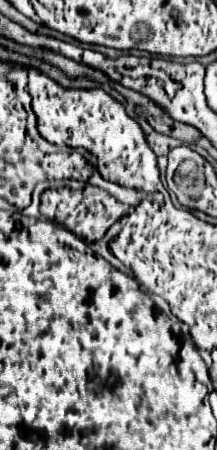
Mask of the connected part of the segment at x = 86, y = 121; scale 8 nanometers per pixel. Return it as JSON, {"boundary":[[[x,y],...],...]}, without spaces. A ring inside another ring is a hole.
{"boundary":[[[35,68],[29,69],[27,91],[33,97],[33,111],[39,123],[37,129],[49,143],[67,147],[85,147],[97,157],[97,170],[104,179],[108,181],[127,179],[127,185],[131,187],[145,189],[149,193],[159,191],[165,195],[167,189],[159,179],[157,157],[149,147],[139,123],[127,115],[125,107],[117,99],[113,99],[101,87],[97,89],[63,87],[55,79],[50,79]]]}

